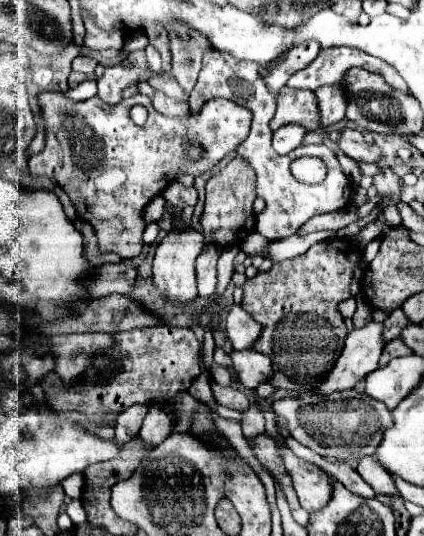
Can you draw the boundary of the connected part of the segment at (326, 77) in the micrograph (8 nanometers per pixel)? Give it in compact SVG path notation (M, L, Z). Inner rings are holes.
M352 47L322 49L320 55L314 59L314 63L310 63L306 69L294 73L286 85L292 89L316 91L320 85L330 85L330 83L340 81L344 77L344 73L352 67L362 67L366 71L380 73L382 77L386 77L386 81L390 85L396 85L396 89L408 91L404 85L404 79L400 77L400 73L396 73L396 69L392 65L388 65L386 61L382 61L378 57L370 57L358 49L352 49Z

